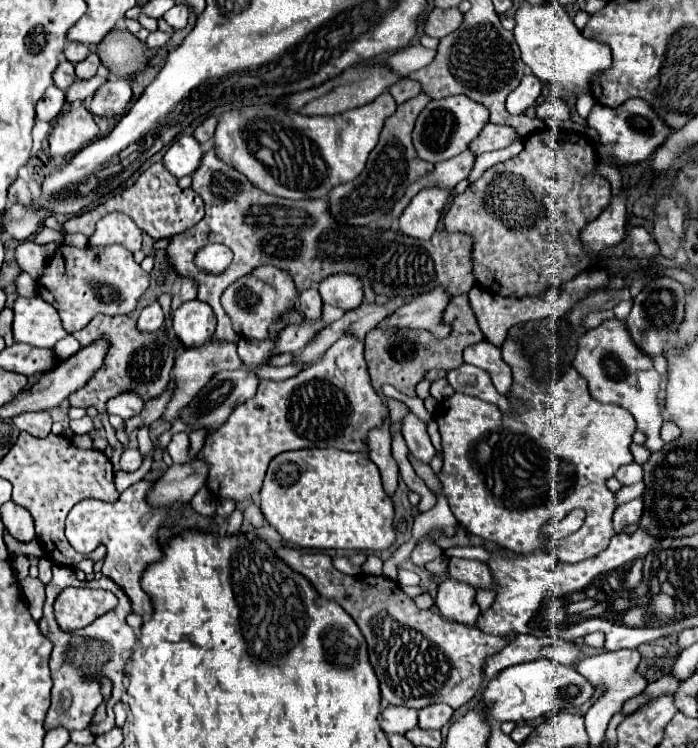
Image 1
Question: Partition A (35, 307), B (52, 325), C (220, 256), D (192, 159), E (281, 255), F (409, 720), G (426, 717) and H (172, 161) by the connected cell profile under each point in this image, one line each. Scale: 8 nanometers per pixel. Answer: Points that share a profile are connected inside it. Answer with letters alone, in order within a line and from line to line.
A B
C
D H
E
F
G

